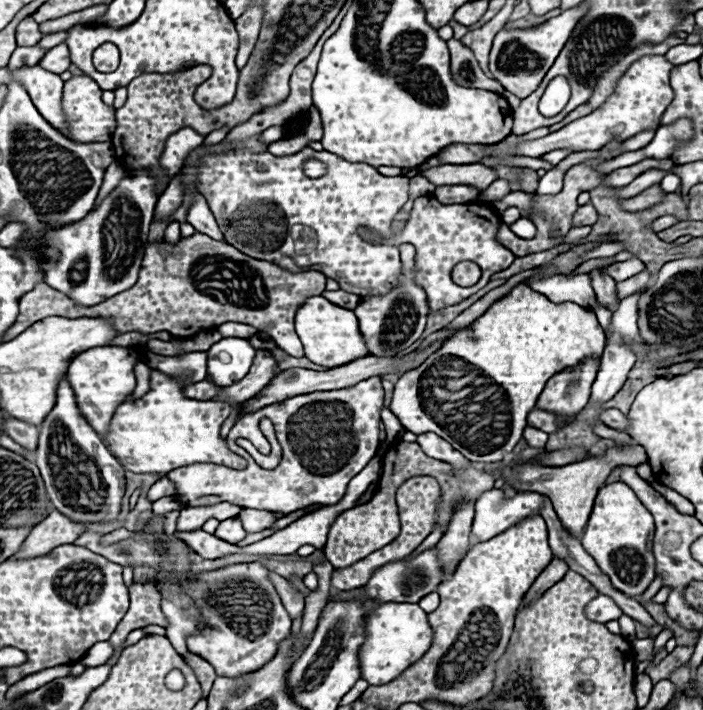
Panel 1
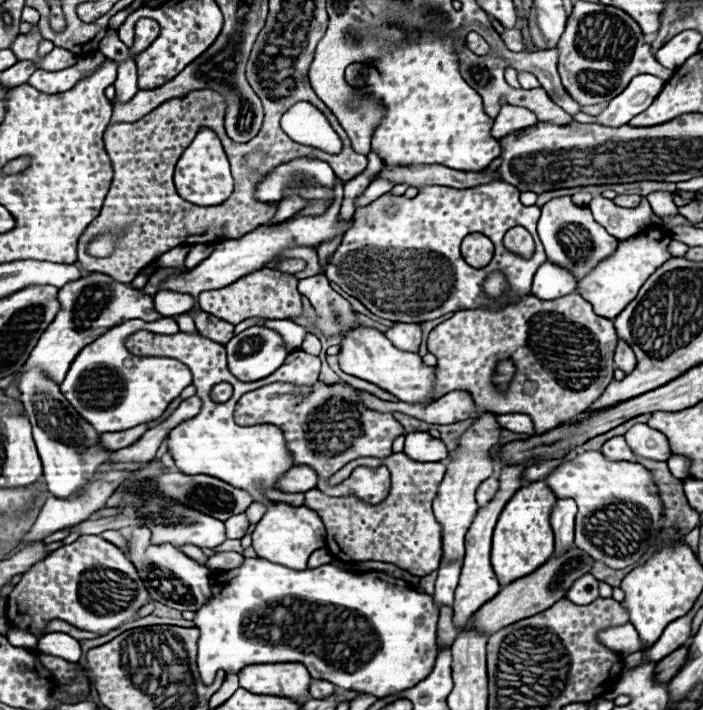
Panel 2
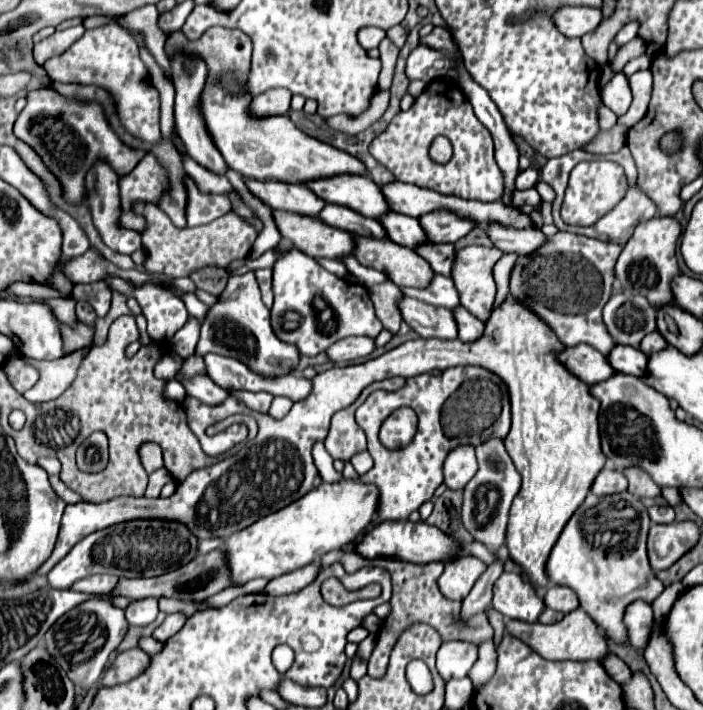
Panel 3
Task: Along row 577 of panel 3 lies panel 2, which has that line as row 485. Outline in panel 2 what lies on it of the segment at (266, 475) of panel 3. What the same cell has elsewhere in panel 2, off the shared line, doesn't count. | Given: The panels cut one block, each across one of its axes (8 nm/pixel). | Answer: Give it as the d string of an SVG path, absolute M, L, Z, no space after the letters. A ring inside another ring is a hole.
M540 480L540 482L530 482L528 486L522 486L512 496L512 500L508 500L508 504L504 506L492 538L492 568L502 586L534 572L554 554L554 534L550 526L550 512L556 500L558 498L554 496L554 492Z

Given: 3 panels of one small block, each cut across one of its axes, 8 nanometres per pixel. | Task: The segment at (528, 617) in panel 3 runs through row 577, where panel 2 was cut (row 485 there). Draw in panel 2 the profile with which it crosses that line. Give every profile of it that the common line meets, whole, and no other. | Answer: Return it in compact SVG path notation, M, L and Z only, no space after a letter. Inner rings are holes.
M512 464L512 466L502 466L502 476L500 476L500 492L494 496L494 500L486 506L480 508L468 534L466 534L466 558L464 558L464 566L462 566L462 576L460 576L460 584L456 588L456 596L454 596L454 620L458 626L464 626L470 622L470 616L490 598L494 598L500 590L498 578L492 570L490 564L490 546L492 546L492 530L496 526L496 520L502 512L502 508L506 506L506 502L514 496L514 492L520 488L520 474L524 472L524 468L528 468L530 464Z

